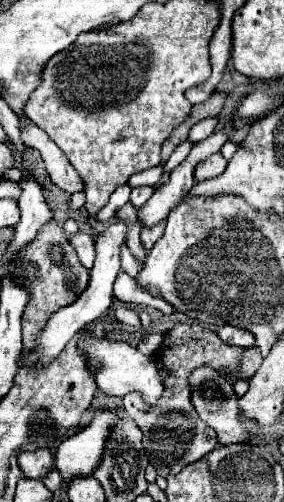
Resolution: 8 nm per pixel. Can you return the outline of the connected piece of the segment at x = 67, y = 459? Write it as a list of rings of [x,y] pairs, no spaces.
[[[104,410],[100,416],[94,416],[92,422],[72,438],[64,440],[56,452],[56,468],[64,476],[66,484],[74,476],[88,476],[96,470],[98,460],[102,458],[104,442],[108,430],[112,428],[114,414]]]

